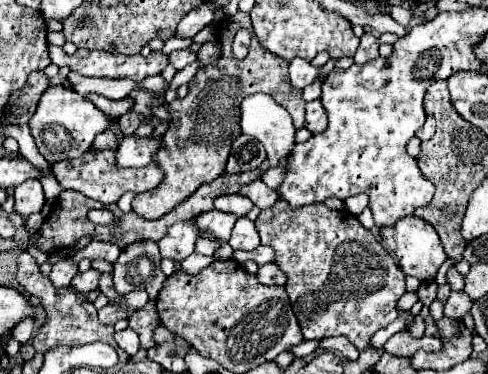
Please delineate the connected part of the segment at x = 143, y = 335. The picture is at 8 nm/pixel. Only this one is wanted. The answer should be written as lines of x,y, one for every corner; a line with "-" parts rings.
148,303
143,308
136,310
129,318
132,318
132,325
136,325
140,348
148,350
153,347
155,345
153,331
160,324
155,304

